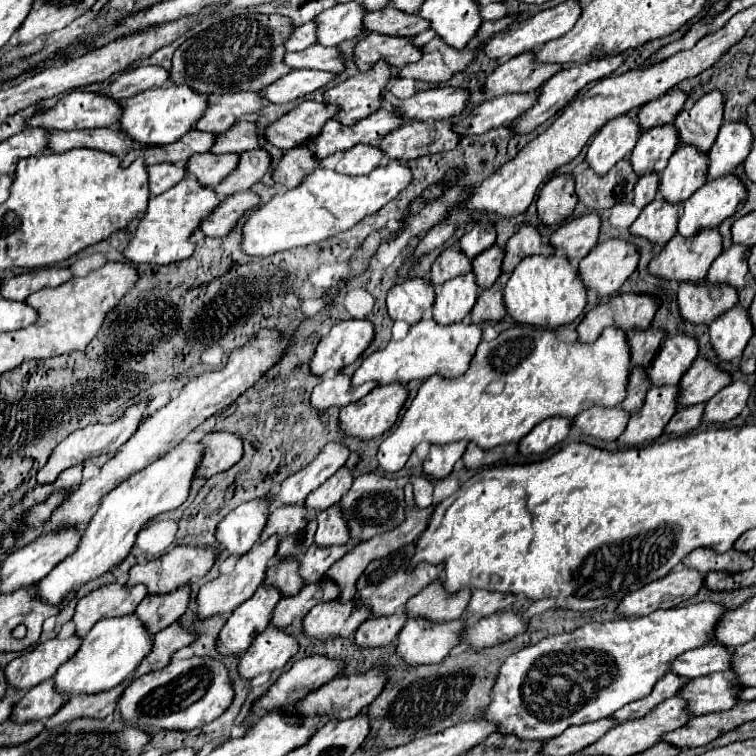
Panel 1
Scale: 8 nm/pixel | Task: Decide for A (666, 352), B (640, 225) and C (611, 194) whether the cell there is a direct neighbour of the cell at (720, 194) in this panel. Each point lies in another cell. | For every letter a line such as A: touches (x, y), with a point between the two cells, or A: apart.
A: apart
B: touches (679, 217)
C: apart

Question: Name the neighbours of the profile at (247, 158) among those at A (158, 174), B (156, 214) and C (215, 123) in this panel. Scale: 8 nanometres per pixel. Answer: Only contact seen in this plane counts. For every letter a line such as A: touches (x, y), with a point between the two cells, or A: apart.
A: apart
B: touches (216, 193)
C: apart

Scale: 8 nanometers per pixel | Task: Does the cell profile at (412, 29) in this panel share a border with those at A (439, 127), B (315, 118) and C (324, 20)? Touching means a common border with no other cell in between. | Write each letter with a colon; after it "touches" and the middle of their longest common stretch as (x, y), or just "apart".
A: apart
B: apart
C: touches (362, 23)

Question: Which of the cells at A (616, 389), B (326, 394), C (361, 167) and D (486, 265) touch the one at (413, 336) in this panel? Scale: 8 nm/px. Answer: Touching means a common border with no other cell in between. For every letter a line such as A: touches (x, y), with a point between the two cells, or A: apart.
A: touches (462, 373)
B: touches (361, 384)
C: apart
D: apart

